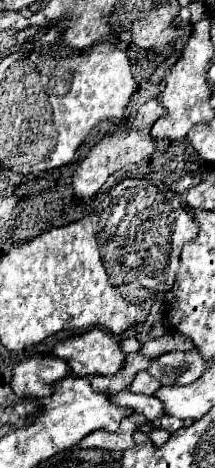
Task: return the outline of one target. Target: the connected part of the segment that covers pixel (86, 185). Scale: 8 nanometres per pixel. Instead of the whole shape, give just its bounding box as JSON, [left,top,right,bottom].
[72,101,162,199]

